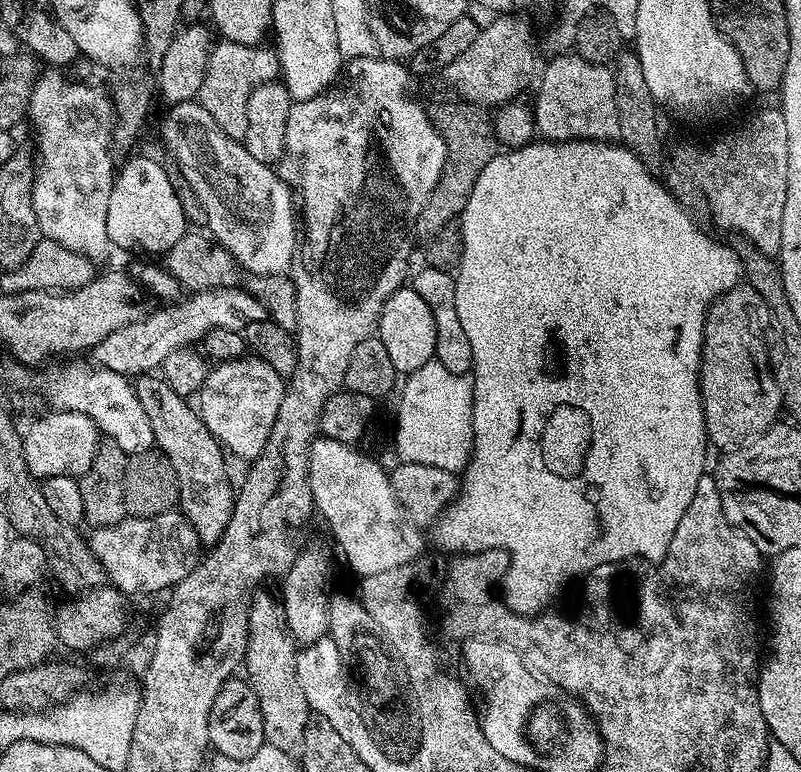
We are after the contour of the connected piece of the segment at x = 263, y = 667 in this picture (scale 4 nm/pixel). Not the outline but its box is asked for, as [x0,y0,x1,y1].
[242,590,310,754]

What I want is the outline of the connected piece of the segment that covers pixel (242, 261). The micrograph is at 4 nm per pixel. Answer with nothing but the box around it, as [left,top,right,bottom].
[216,179,298,276]

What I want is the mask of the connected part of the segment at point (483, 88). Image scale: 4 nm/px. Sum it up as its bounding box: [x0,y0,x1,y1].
[442,14,532,106]

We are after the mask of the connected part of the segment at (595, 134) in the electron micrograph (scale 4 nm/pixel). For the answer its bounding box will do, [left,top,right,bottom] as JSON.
[534,56,620,142]

